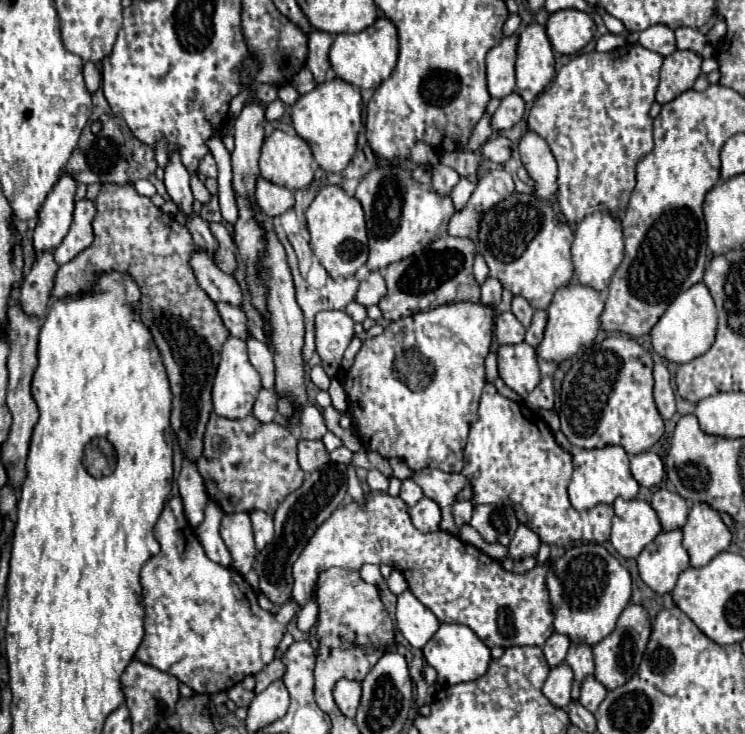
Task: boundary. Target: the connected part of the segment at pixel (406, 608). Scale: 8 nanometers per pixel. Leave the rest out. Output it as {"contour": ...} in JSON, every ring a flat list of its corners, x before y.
{"contour":[[404,590,398,596,396,622,398,622,398,630,402,632,402,636,414,648,422,648,440,626,434,612,428,610,410,590]]}

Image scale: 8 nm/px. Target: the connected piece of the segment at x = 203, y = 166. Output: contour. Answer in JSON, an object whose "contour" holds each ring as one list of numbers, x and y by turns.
{"contour":[[210,152,200,160,198,172,200,172,202,176,206,176,206,178,216,178,216,176,218,176,218,172,216,172,216,162,214,162,214,158,212,158]]}

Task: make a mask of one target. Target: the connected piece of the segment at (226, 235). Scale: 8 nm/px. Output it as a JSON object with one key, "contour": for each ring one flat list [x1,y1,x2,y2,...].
{"contour":[[210,222,208,226,210,226,210,230,212,230,212,234,214,234,216,242,218,242,216,252,210,254,210,258,216,260,218,266,222,266,220,260,226,260,226,274,232,274,236,270,236,266,238,266,236,264,236,246,234,246,234,240,232,240,232,236,230,236,230,232,228,232,228,228,224,224]]}

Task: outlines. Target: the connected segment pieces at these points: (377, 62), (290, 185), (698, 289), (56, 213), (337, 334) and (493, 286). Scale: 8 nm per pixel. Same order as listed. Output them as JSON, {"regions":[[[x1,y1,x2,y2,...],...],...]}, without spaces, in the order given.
{"regions":[[[380,16,372,26,358,34,338,34,330,48,330,64,336,70,336,76,344,82,350,82,358,88,376,88,384,82,398,58,398,32,390,18]],[[274,130,262,146,260,174,288,190,306,188,312,178,312,152,306,140,290,136,282,130]],[[698,282,692,288,688,288,686,292,682,292,668,306,664,316,658,320,658,324,654,326,654,330,650,334,652,348,656,354,666,358,668,362,686,364,710,350,710,346,716,338,716,324,718,324,718,316,716,316,716,306,710,296,710,290,708,290,708,286,704,286,704,282]],[[62,176,48,194,44,206,40,208,38,224,34,230,36,256,40,256,42,252,54,252,56,246,60,246,60,242,64,240,64,234,72,224,74,192,76,182,70,176]],[[322,310,316,314,316,352,328,376,338,372,344,350,352,338,354,322,344,310]],[[488,278,484,282,484,286,482,286,482,298,480,298,480,302,484,306,492,306,494,308,494,306,500,304,500,298,502,298,502,284,498,280,494,280,494,278]]]}

